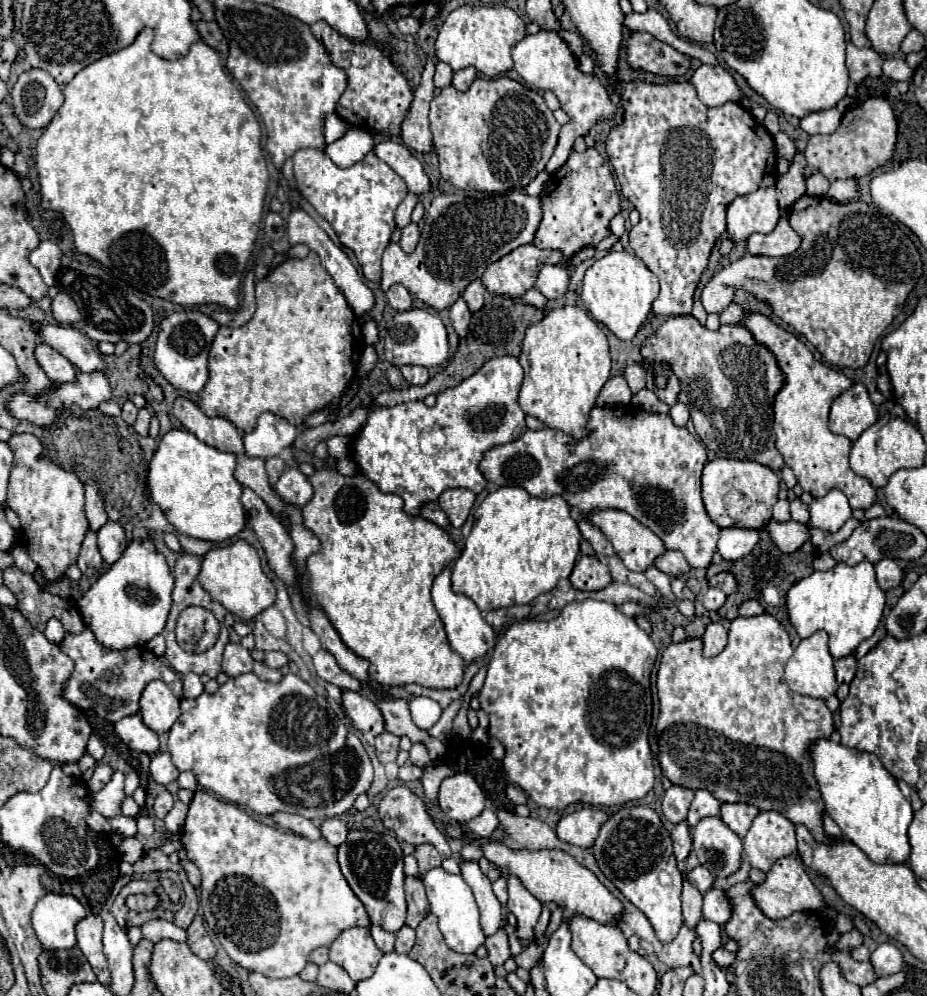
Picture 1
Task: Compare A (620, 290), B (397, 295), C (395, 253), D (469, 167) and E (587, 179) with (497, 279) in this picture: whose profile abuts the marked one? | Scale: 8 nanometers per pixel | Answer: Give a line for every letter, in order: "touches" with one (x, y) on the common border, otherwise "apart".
A: apart
B: apart
C: touches (503, 256)
D: apart
E: touches (549, 249)

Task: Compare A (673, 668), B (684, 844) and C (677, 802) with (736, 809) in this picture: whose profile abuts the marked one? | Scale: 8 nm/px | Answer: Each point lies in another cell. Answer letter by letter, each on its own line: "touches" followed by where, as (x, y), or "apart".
A: touches (743, 802)
B: apart
C: apart

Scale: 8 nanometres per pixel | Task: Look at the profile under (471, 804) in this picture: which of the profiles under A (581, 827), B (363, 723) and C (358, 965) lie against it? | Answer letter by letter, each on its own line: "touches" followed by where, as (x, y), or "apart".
A: apart
B: apart
C: apart

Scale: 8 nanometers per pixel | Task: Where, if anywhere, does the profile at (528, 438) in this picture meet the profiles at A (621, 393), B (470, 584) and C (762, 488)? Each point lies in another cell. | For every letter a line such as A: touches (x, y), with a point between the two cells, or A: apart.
A: touches (612, 407)
B: touches (533, 495)
C: touches (703, 501)

